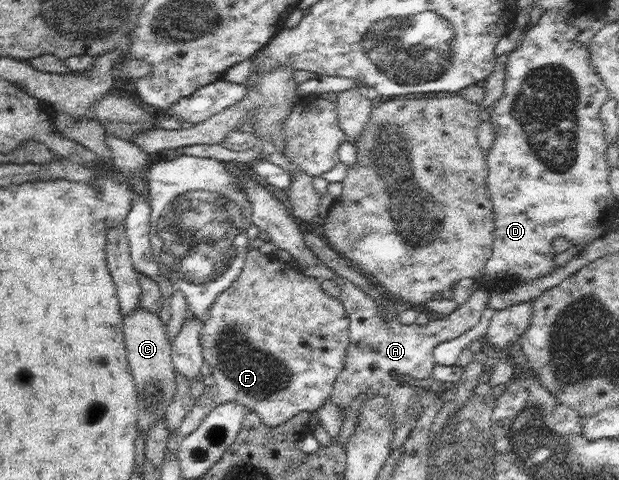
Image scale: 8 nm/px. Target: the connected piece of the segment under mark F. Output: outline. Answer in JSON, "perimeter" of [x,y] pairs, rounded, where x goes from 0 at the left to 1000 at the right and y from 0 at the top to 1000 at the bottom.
{"perimeter":[[[397,515],[389,569],[367,604],[351,617],[328,669],[323,690],[328,744],[344,779],[326,831],[313,835],[304,869],[289,888],[289,906],[302,910],[313,902],[330,869],[365,835],[384,835],[401,848],[435,890],[447,890],[488,856],[506,858],[525,844],[561,748],[565,669],[554,631],[522,610],[509,581],[494,577],[488,565],[467,560],[460,544],[451,544],[441,529],[425,531],[418,517]]]}

